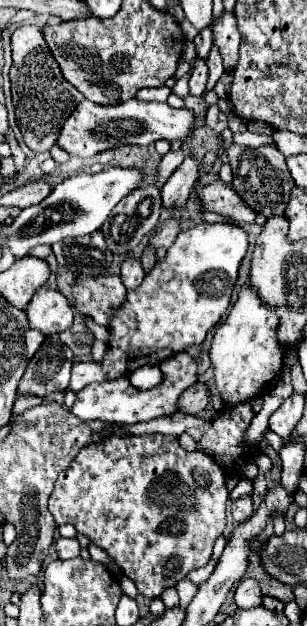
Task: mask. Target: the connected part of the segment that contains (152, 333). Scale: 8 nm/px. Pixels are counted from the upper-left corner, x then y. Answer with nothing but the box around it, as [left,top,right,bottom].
[70,224,248,390]

